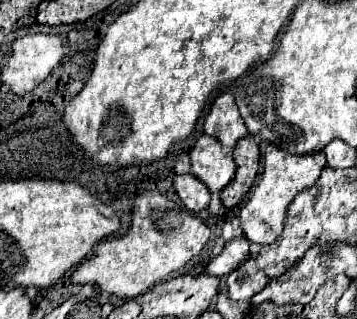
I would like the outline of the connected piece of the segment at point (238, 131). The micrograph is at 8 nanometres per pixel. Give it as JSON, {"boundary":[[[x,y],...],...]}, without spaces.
{"boundary":[[[225,92],[215,98],[215,102],[205,118],[203,130],[205,130],[205,134],[215,136],[227,154],[231,154],[231,150],[235,148],[235,144],[241,138],[249,136],[245,122],[241,120],[241,114],[239,114],[233,94]]]}

